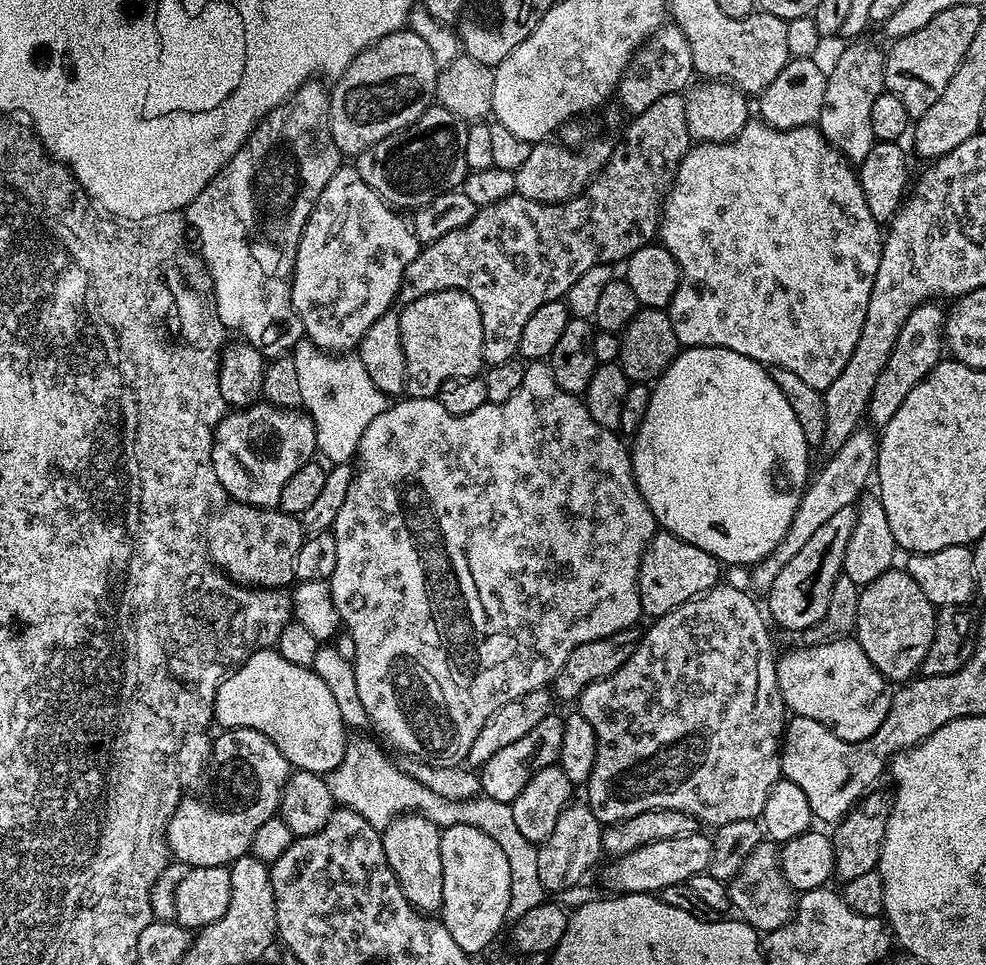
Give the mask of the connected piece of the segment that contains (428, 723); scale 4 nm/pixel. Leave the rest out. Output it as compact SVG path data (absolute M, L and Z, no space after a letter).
M534 360L525 367L522 386L518 386L518 394L514 394L514 398L506 398L506 402L501 404L483 404L478 406L478 410L470 410L470 414L462 414L461 416L450 414L450 410L446 410L446 406L442 406L439 399L430 396L426 398L418 398L417 396L400 398L389 403L384 412L378 414L378 418L374 418L374 422L370 422L370 426L366 426L366 434L362 434L360 439L359 460L360 465L357 463L354 468L350 490L346 490L342 510L338 510L338 518L330 529L334 542L338 542L338 566L334 566L334 574L330 583L334 594L334 606L338 606L341 625L346 629L346 632L348 628L348 636L352 639L352 648L356 651L356 657L352 656L350 661L357 679L358 698L365 706L368 723L372 728L376 727L400 751L398 753L405 757L412 757L415 760L440 767L463 765L468 759L470 746L474 746L474 738L478 738L478 730L482 730L482 726L486 726L488 719L502 706L506 706L506 702L514 702L514 698L522 698L534 690L551 685L558 670L562 670L562 662L566 662L566 658L570 658L570 654L574 654L574 650L578 646L582 646L582 642L594 642L598 638L606 638L618 630L633 627L637 623L636 619L641 619L638 570L642 562L644 548L652 541L658 531L656 519L650 506L646 506L636 485L632 458L625 441L613 429L598 426L598 422L594 422L594 418L590 418L588 408L580 396L571 396L566 390L562 390L562 386L558 386L558 382L554 382L554 374L547 362Z

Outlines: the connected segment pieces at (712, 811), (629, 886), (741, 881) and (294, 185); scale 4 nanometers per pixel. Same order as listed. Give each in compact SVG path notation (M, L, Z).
M721 582L708 592L703 592L696 599L678 606L664 616L657 616L652 624L641 635L634 654L614 670L606 678L586 686L578 701L578 710L594 726L596 753L594 754L594 770L586 785L588 808L598 818L601 826L617 824L626 818L634 818L634 814L646 814L646 810L655 808L678 808L682 814L690 814L701 825L719 826L726 822L742 822L763 817L766 798L780 774L780 745L786 727L786 709L784 699L778 690L776 677L777 653L772 653L772 636L768 633L769 621L765 613L752 601L753 593Z
M697 830L689 836L679 836L678 838L666 838L658 842L650 842L638 850L634 850L625 856L617 856L609 859L608 865L604 868L604 884L616 894L625 892L647 892L649 894L659 894L666 886L683 884L694 874L708 871L710 854L712 853L712 841L707 835L703 836L703 831Z
M767 838L761 840L754 854L746 858L746 866L738 870L735 878L727 881L727 886L729 905L740 911L737 912L739 919L761 934L778 930L778 926L786 926L786 922L790 922L796 915L798 896L784 877L777 841Z
M313 78L308 80L296 92L292 93L283 104L279 104L257 122L256 129L248 135L244 145L238 150L238 154L234 154L234 158L230 158L228 165L217 174L213 180L204 189L202 194L198 194L198 198L194 198L194 202L189 204L186 209L186 220L196 231L196 236L200 239L199 255L205 264L208 265L208 273L212 276L212 289L216 291L216 309L218 310L218 318L224 323L225 329L241 332L243 343L254 346L262 353L265 358L275 358L291 353L292 349L305 339L304 327L298 318L298 314L292 309L292 271L296 265L296 251L298 250L298 242L302 238L302 230L306 226L306 222L310 218L310 214L314 210L314 206L318 202L318 198L322 194L322 190L326 190L326 182L330 182L330 178L334 178L334 174L342 166L342 154L338 150L338 146L332 137L332 131L328 125L330 117L330 92L327 87L323 88L319 79Z

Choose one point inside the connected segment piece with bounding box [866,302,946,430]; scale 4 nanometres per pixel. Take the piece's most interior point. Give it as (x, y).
(920, 346)

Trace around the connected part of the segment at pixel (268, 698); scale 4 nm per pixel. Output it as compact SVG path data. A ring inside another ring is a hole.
M255 649L248 660L232 675L227 675L216 690L213 719L220 728L254 729L268 738L299 771L326 776L333 772L345 757L348 727L343 722L337 701L324 680L312 668L297 666L282 658L276 649Z

